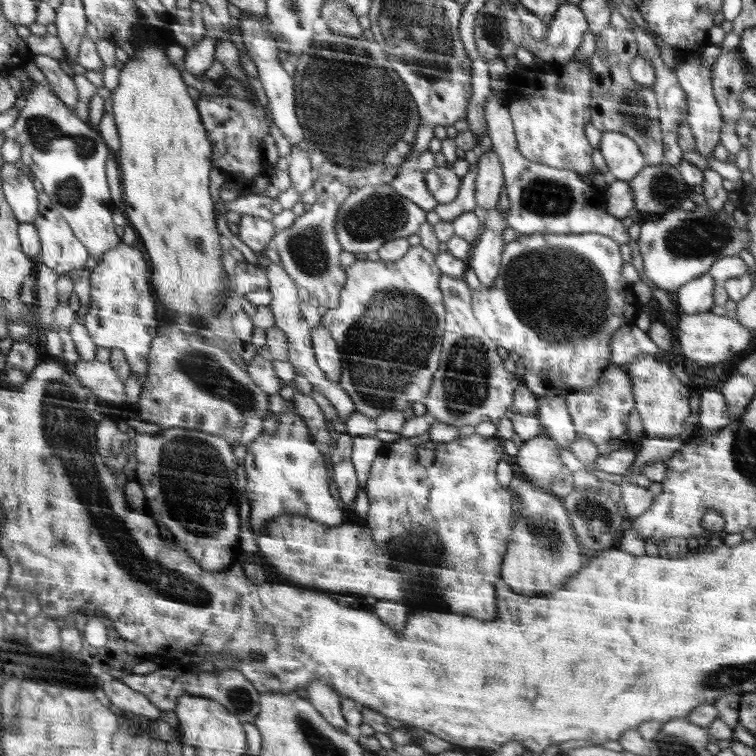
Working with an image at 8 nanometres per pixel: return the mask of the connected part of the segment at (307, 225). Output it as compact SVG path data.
M320 176L311 188L316 193L316 202L310 210L297 217L288 229L277 230L271 238L272 246L278 250L281 266L298 286L306 288L312 298L327 309L339 306L342 290L346 286L346 273L340 264L340 240L337 236L337 215L341 204L351 196L352 188L330 176Z

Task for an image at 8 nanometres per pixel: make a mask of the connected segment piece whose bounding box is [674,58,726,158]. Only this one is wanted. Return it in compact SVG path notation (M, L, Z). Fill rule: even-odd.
M697 58L687 61L686 64L680 63L676 66L674 74L676 74L677 83L686 93L686 112L688 112L686 120L696 141L695 152L704 158L710 158L715 146L720 142L722 126L726 123L712 88L711 70L705 68L703 61Z

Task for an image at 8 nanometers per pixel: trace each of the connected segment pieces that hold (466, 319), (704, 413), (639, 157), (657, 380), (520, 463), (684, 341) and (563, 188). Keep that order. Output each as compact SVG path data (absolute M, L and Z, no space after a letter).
M442 274L439 287L445 306L444 334L439 367L434 373L430 394L424 399L427 412L436 421L445 421L455 427L476 426L488 420L497 422L508 406L512 406L512 396L515 396L520 380L515 372L504 368L504 362L496 352L496 344L472 314L474 296L467 281L463 277Z
M706 389L701 394L698 418L702 426L700 434L711 433L712 431L720 430L721 428L724 428L724 426L726 426L728 423L732 421L732 418L726 406L725 398L723 397L721 391Z
M620 132L603 133L599 152L606 161L611 180L633 180L648 165L639 145Z
M643 354L627 365L636 399L636 412L640 415L645 437L678 437L684 420L690 416L688 392L682 381L672 374L672 368L658 358L658 354Z
M540 434L523 441L514 466L523 478L533 485L545 488L553 495L565 497L573 491L572 473L560 459L559 445Z
M712 310L698 314L680 314L674 338L680 344L682 354L700 366L718 364L744 350L750 342L750 331L735 318L718 316Z
M492 94L485 103L487 132L491 138L493 149L499 156L504 178L504 186L510 199L510 209L500 210L507 220L507 226L523 235L538 235L540 233L582 234L596 233L627 244L631 239L627 228L620 218L606 214L606 198L602 190L602 198L590 184L584 182L584 177L578 176L572 170L554 168L552 165L536 163L528 160L518 152L515 130L509 114L506 100Z

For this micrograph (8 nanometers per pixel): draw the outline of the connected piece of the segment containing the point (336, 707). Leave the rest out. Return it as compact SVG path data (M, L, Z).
M316 682L312 684L312 688L308 688L308 700L332 726L345 731L347 721L342 713L342 699L340 694L336 694L334 688L322 682Z

